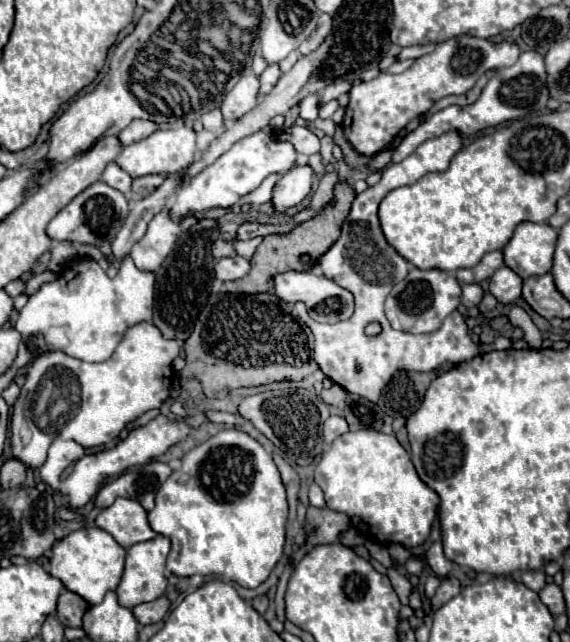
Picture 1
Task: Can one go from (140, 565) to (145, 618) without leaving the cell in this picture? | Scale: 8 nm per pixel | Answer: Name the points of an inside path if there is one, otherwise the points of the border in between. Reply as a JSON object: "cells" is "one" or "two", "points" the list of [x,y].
{"cells":"two","points":[[132,610],[137,605],[141,605],[141,603],[155,601],[155,599],[158,599],[159,597],[165,595]]}

